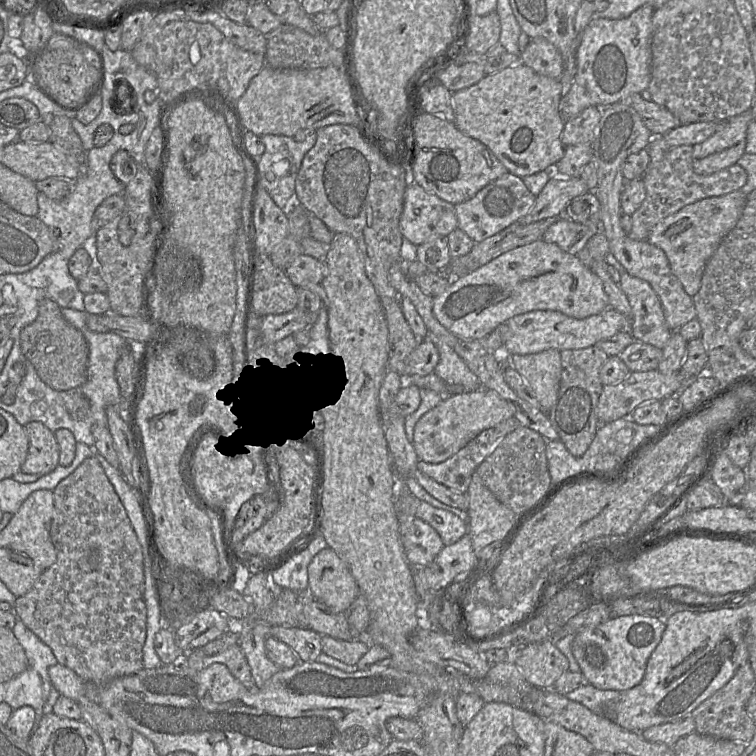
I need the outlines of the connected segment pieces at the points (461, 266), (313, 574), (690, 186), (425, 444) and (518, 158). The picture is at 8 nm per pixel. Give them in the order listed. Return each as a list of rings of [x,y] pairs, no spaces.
[[[558,215],[530,224],[515,221],[493,236],[475,243],[469,253],[451,258],[445,268],[440,268],[435,273],[454,283],[461,276],[471,273],[501,254],[542,239],[546,230],[559,219]]]
[[[327,547],[317,553],[308,567],[309,589],[334,612],[345,613],[360,590],[342,556]]]
[[[680,145],[669,148],[662,160],[643,174],[646,198],[635,212],[631,214],[632,225],[627,232],[631,239],[645,240],[652,229],[664,218],[679,211],[686,205],[698,200],[722,196],[740,190],[747,181],[747,171],[735,163],[713,174],[701,175],[693,170],[693,146]]]
[[[483,388],[448,396],[431,409],[415,426],[413,445],[420,461],[441,463],[456,454],[483,430],[515,416],[516,406],[496,391]]]
[[[525,64],[510,66],[500,72],[485,75],[468,88],[452,92],[454,124],[463,134],[486,145],[508,172],[523,178],[544,171],[564,156],[566,146],[562,143],[562,132],[565,123],[559,110],[562,88],[560,80],[540,75]]]

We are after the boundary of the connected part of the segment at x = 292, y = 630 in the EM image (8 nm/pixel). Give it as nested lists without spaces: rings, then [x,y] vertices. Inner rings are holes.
[[[273,625],[269,635],[292,648],[301,661],[316,661],[322,653],[322,635],[314,630],[296,626]]]

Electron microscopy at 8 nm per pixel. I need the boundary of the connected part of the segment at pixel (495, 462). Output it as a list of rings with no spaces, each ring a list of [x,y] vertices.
[[[520,426],[509,433],[476,469],[484,485],[503,504],[518,516],[533,508],[537,502],[553,489],[544,437],[537,431]]]

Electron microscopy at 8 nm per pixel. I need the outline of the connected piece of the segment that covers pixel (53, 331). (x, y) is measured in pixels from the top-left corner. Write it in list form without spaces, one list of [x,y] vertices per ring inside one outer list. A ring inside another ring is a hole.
[[[43,298],[42,300],[39,301],[38,316],[31,324],[29,324],[21,329],[21,331],[19,333],[19,342],[20,342],[20,350],[21,350],[23,358],[24,358],[25,370],[26,370],[26,362],[28,362],[34,368],[38,377],[50,388],[57,390],[57,391],[68,391],[68,390],[80,387],[87,380],[88,356],[89,356],[88,344],[87,344],[83,334],[78,329],[76,329],[71,324],[69,324],[63,318],[63,316],[61,314],[61,307],[55,301],[53,301],[49,298]]]

